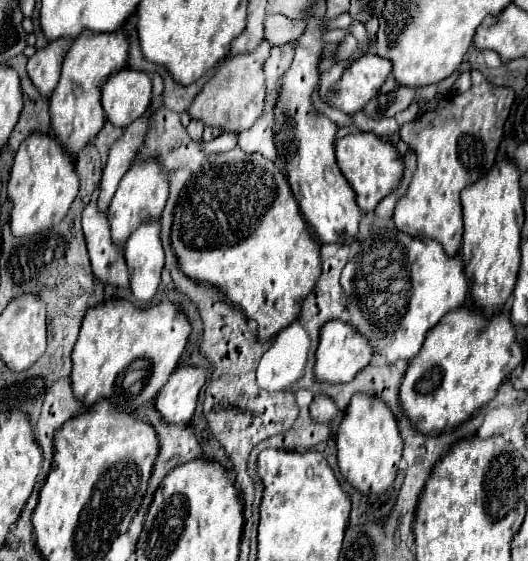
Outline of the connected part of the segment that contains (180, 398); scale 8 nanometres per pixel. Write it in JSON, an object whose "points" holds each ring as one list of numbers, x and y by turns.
{"points":[[178,367,168,383,158,391,156,395,156,409,164,417,164,421,174,423,174,425,186,425,190,423,198,393,202,385,206,383,206,369,204,367]]}

